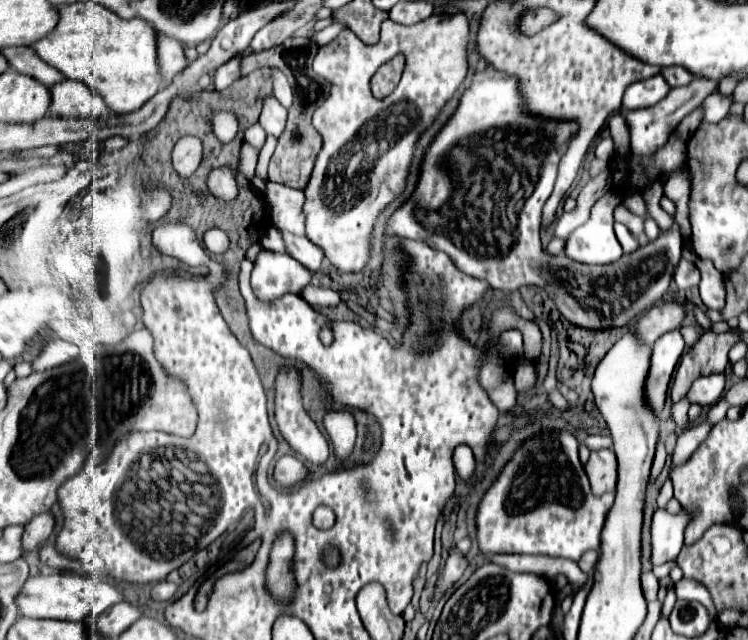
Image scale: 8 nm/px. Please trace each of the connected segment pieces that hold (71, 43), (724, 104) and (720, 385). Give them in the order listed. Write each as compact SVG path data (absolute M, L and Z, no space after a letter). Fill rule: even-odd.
M76 2L58 6L60 20L52 34L32 44L42 60L58 68L66 78L84 82L104 98L116 114L130 114L142 108L164 82L158 60L156 30L140 18L122 20L96 2Z
M718 92L710 94L700 106L702 106L702 122L706 123L718 123L726 114L728 114L728 108L732 104L732 96L728 98L722 98Z
M710 374L710 376L702 376L698 378L690 392L688 392L688 400L696 402L700 406L710 406L714 402L718 402L718 398L724 392L724 374Z

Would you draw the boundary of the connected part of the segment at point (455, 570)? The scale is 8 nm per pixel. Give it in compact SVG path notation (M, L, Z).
M456 548L450 551L443 567L443 581L435 589L434 600L445 595L468 568L468 560L461 555L456 556L456 552Z

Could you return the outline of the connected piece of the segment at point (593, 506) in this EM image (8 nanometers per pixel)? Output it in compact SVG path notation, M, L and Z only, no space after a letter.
M544 430L526 438L492 486L482 494L476 510L476 540L484 554L546 554L580 560L584 552L600 548L600 534L614 504L614 492L594 496L578 460L578 440L566 430Z

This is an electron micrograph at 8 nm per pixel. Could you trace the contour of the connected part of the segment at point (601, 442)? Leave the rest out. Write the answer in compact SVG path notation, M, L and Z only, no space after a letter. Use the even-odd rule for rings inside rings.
M590 434L584 440L584 446L590 450L600 450L600 448L612 448L612 440L606 434Z

